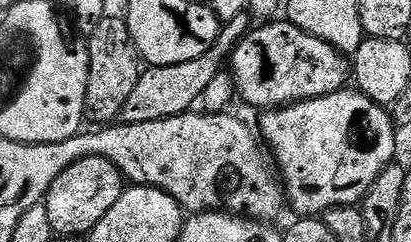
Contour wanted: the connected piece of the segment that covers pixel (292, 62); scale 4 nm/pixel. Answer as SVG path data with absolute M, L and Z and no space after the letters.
M281 18L254 27L237 43L237 49L231 57L231 71L240 99L245 99L253 108L272 110L284 108L286 104L297 104L300 100L314 100L342 91L348 85L345 83L351 80L351 64L345 60L348 60L346 53L299 30L299 26L290 24L288 19Z

